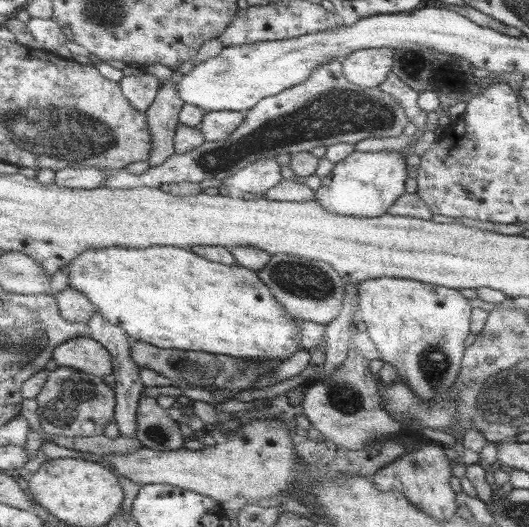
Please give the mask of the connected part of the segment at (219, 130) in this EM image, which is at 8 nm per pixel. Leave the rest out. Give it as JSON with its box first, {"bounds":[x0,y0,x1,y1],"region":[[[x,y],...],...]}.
{"bounds":[200,111,245,142],"region":[[[213,111],[207,114],[200,129],[207,141],[219,142],[232,138],[245,118],[243,111]]]}

